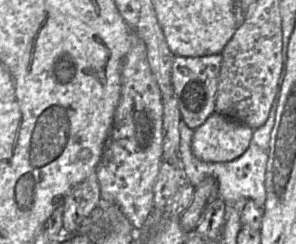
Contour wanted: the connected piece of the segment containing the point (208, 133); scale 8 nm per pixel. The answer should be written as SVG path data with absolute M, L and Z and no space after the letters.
M215 111L193 130L192 152L205 162L233 161L246 151L253 131L241 121Z

